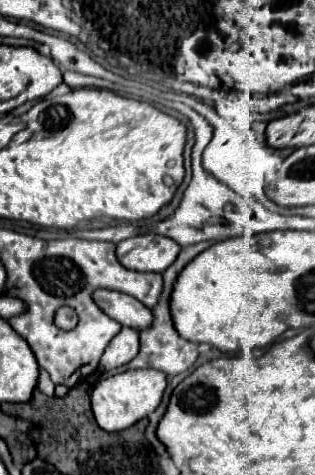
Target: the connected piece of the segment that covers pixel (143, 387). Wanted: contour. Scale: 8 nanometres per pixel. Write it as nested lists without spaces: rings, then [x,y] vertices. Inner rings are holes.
[[[129,370],[103,378],[93,386],[91,394],[95,420],[105,432],[127,430],[141,418],[155,412],[155,408],[161,404],[165,388],[167,388],[167,376],[163,372],[153,372],[153,370]]]

